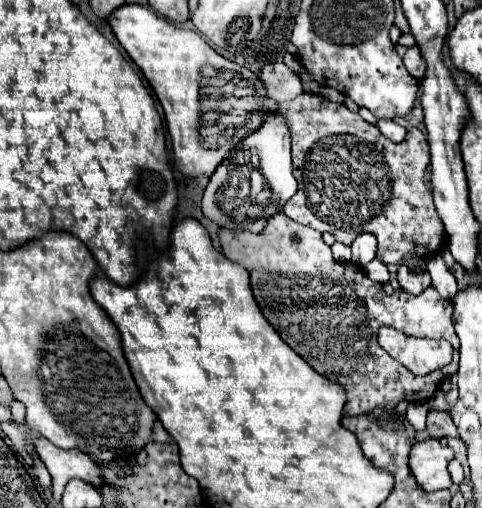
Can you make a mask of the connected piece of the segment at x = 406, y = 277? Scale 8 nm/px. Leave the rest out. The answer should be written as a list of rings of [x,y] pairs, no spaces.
[[[400,267],[398,269],[398,283],[404,291],[412,293],[412,295],[420,295],[426,287],[430,287],[430,273],[428,271],[416,271],[410,267]]]

